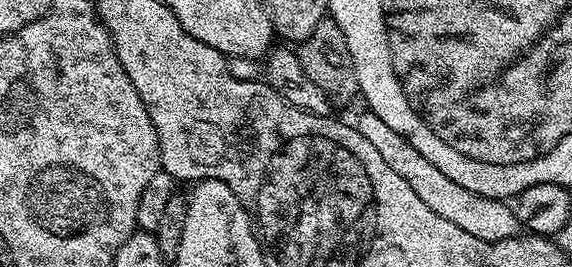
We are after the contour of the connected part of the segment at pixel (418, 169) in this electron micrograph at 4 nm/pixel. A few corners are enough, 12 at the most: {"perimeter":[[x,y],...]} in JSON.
{"perimeter":[[380,116],[356,119],[396,176],[436,216],[499,242],[519,233],[505,201],[448,180]]}

